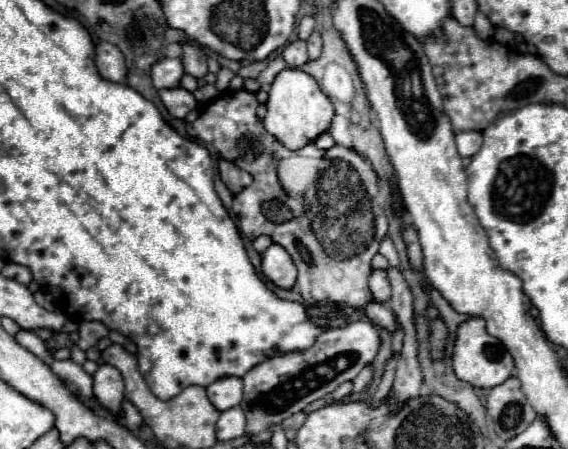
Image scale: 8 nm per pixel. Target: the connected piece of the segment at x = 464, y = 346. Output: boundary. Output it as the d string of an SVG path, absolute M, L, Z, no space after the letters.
M472 317L458 327L452 363L454 363L454 371L456 371L458 379L462 379L478 389L492 389L492 387L504 383L514 371L514 361L510 357L510 353L504 349L504 345L498 339L488 335L486 323L480 317Z

